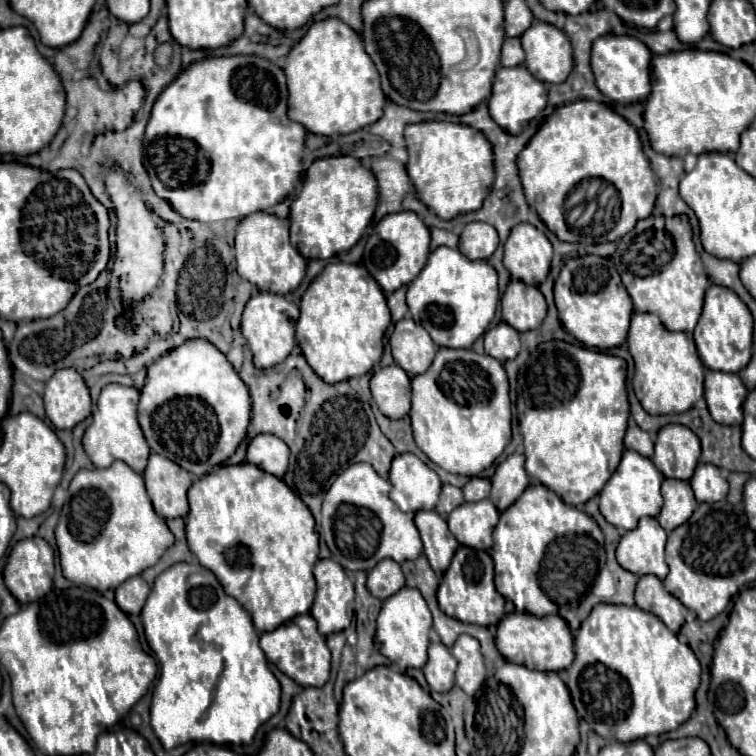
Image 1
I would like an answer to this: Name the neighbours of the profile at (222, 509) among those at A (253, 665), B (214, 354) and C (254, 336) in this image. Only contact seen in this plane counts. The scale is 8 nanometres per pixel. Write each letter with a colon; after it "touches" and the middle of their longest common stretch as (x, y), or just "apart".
A: touches (229, 595)
B: touches (209, 471)
C: apart

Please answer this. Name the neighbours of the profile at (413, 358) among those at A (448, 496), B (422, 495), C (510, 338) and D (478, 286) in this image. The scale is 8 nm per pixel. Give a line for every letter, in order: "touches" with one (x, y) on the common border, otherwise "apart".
A: apart
B: apart
C: apart
D: touches (425, 330)

